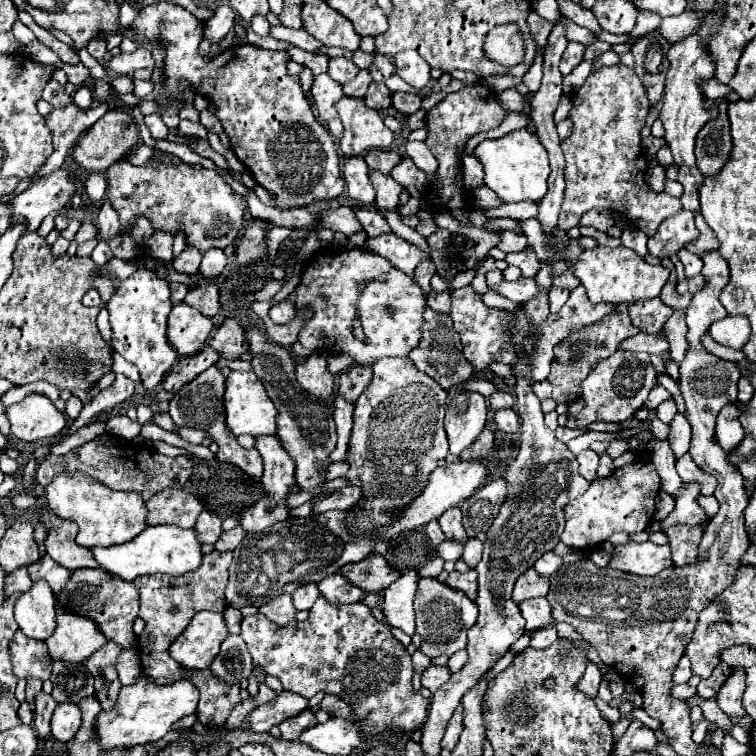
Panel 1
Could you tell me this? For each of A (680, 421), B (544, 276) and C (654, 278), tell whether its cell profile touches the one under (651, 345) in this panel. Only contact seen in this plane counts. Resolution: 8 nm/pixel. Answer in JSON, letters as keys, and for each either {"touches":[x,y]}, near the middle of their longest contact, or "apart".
{"A":"apart","B":"apart","C":"apart"}

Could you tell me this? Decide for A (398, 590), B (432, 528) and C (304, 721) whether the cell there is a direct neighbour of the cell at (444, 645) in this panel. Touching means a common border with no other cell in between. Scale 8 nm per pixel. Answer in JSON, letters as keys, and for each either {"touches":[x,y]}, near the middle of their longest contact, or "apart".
{"A":{"touches":[413,607]},"B":"apart","C":"apart"}

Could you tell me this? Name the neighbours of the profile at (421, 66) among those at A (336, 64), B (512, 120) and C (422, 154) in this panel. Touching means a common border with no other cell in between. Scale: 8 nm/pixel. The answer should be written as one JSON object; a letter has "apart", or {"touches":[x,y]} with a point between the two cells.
{"A":"apart","B":"apart","C":"apart"}

